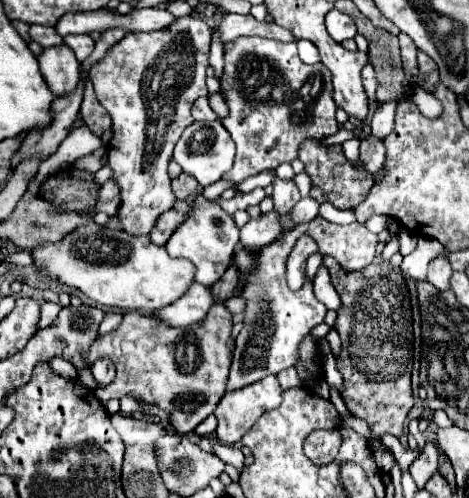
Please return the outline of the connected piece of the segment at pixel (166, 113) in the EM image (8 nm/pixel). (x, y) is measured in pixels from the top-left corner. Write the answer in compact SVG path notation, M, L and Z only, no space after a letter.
M198 16L176 18L174 24L146 34L126 34L122 42L114 44L98 64L90 68L90 78L94 82L96 96L100 104L112 116L114 136L108 142L108 166L112 168L112 180L120 188L120 206L118 206L118 224L130 234L148 234L156 218L170 210L174 204L174 194L170 190L168 160L172 150L182 136L184 128L194 122L190 108L196 98L208 94L206 88L206 68L210 56L210 26Z

